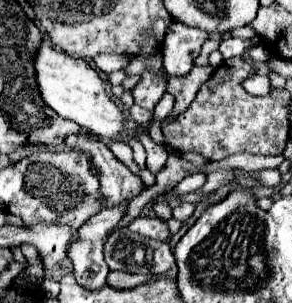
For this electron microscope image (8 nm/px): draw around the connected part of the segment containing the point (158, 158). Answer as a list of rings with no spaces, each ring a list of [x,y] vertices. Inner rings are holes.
[[[138,126],[141,130],[139,141],[146,151],[146,168],[154,175],[166,164],[168,154],[164,147],[156,144],[149,136],[148,130]]]

